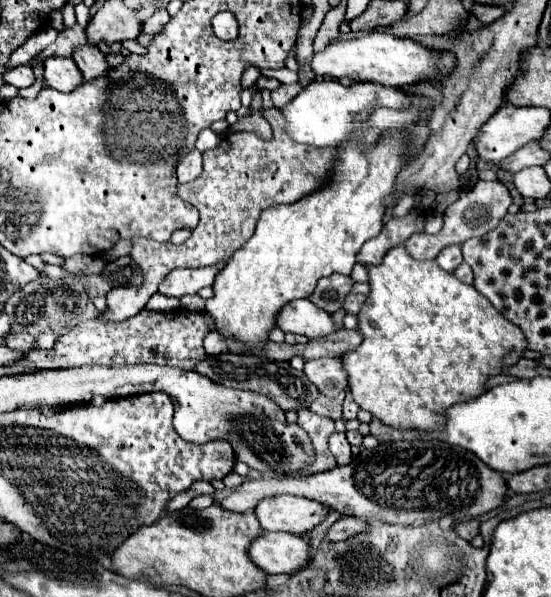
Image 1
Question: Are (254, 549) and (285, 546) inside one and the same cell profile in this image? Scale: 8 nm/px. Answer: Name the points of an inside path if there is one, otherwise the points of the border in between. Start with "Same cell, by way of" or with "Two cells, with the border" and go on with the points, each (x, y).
Same cell, by way of (270, 544)

